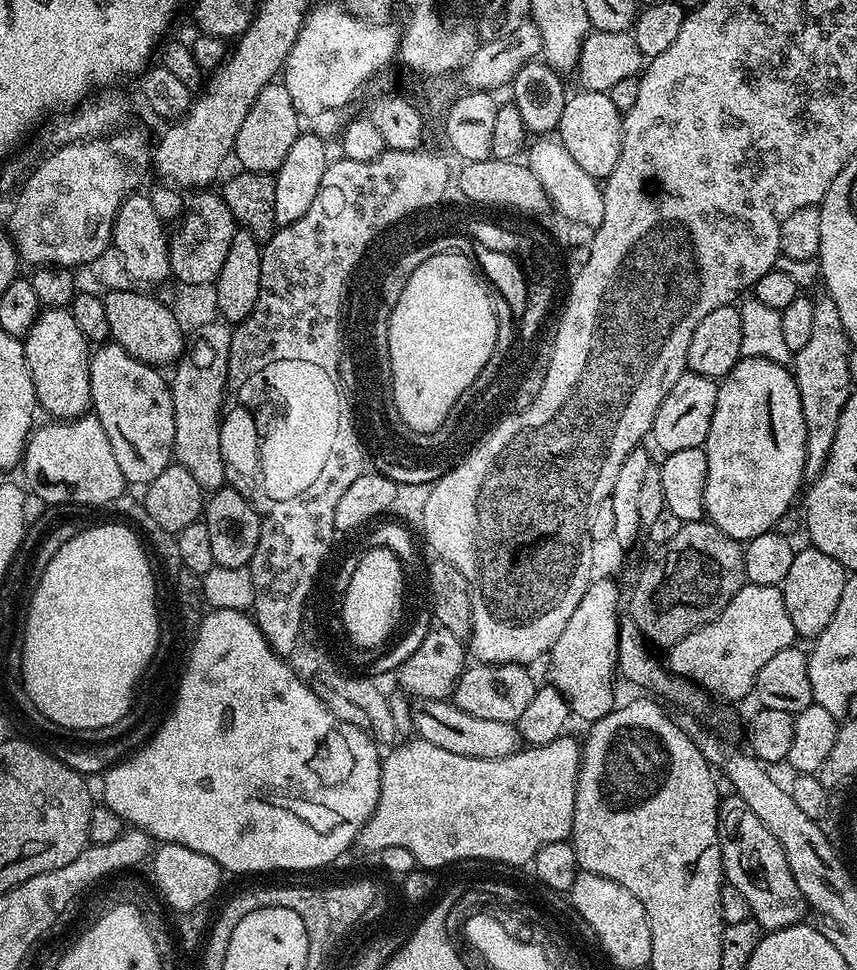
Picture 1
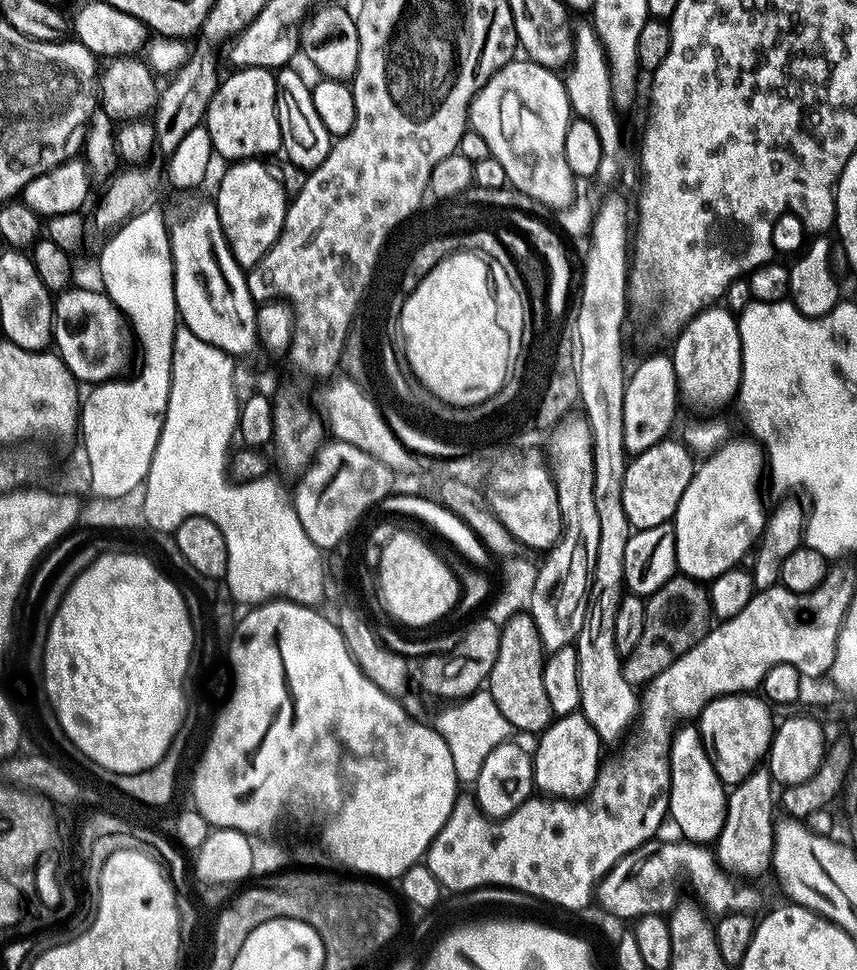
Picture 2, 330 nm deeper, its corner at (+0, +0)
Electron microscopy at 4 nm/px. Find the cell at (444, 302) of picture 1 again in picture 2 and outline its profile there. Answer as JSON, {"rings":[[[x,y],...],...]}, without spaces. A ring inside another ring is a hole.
{"rings":[[[453,252],[405,298],[403,331],[408,338],[407,367],[417,383],[439,403],[471,408],[498,394],[507,381],[504,332],[497,328],[484,284],[482,265],[473,252]]]}

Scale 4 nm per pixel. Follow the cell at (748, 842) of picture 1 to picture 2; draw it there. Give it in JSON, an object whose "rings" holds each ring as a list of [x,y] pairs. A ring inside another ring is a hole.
{"rings":[[[684,722],[672,733],[672,745],[668,751],[670,786],[668,787],[668,816],[676,823],[681,837],[689,844],[715,845],[718,834],[722,834],[722,822],[726,822],[728,792],[714,770],[699,727]]]}

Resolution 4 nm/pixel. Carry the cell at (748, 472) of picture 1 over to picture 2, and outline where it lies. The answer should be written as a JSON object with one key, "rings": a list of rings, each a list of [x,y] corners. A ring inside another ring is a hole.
{"rings":[[[729,438],[695,465],[690,486],[686,486],[674,517],[679,575],[710,582],[737,567],[764,533],[766,507],[760,497],[760,479],[766,476],[764,449],[755,439],[747,439]]]}

